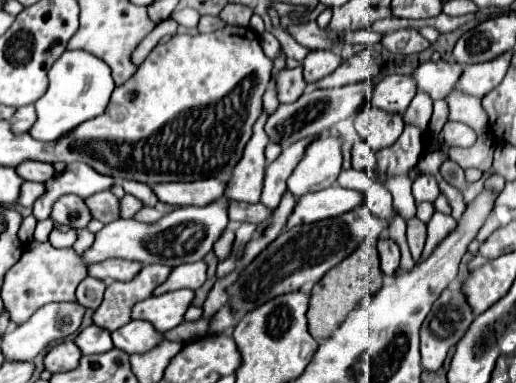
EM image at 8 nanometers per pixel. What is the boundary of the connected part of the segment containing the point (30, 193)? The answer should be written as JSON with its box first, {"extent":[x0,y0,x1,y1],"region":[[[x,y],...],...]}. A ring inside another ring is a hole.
{"extent":[18,183,44,207],"region":[[[22,183],[18,203],[24,205],[24,207],[32,207],[32,203],[34,203],[42,193],[44,193],[44,185],[42,185],[42,183]]]}

